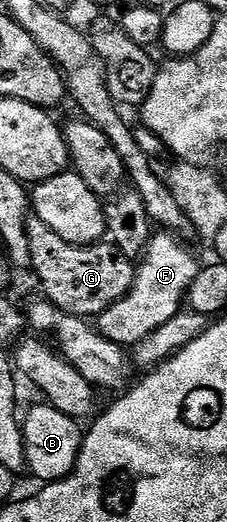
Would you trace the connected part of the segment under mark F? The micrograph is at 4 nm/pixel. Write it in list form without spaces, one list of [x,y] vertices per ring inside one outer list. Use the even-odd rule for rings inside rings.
[[[157,233],[150,238],[144,255],[136,264],[137,275],[133,278],[131,289],[111,309],[96,316],[95,326],[103,337],[115,341],[126,349],[136,348],[143,337],[151,337],[155,329],[167,325],[171,317],[175,317],[183,309],[191,281],[201,271],[202,260],[197,260],[189,251],[181,248],[176,234]]]

